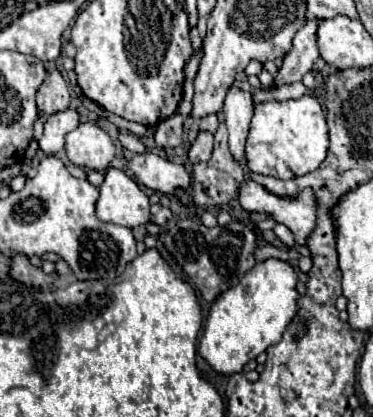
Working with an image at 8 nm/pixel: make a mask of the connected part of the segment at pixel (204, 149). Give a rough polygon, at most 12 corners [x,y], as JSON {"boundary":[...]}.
{"boundary":[[200,132],[188,158],[192,164],[212,156],[212,134]]}

